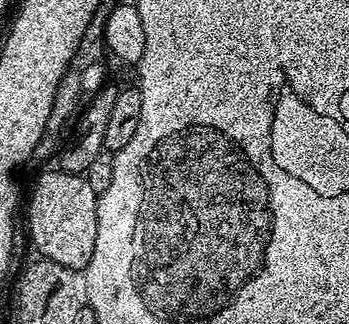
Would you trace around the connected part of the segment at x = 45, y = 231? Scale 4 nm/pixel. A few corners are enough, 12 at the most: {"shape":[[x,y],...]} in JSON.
{"shape":[[46,171],[30,195],[43,259],[85,269],[98,194],[85,174]]}

